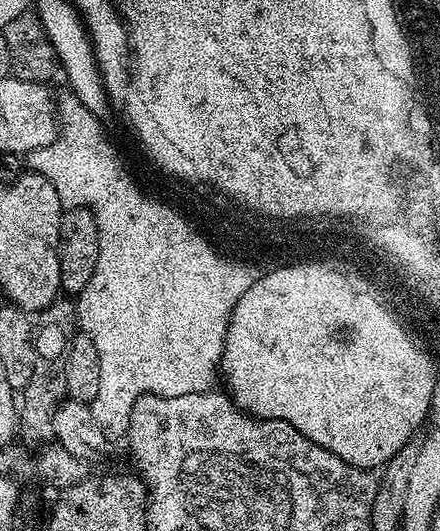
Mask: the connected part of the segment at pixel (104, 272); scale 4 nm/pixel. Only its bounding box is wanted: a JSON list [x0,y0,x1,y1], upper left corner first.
[27,91,251,438]

